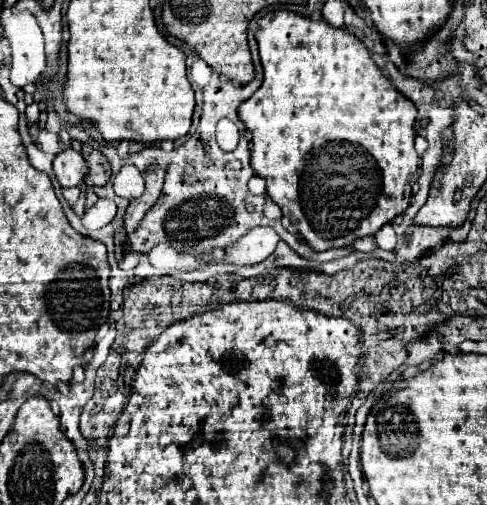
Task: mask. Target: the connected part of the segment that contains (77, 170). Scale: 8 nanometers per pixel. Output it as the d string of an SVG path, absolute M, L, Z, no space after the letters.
M68 147L66 151L58 153L54 159L54 173L62 187L76 187L82 185L88 177L86 159L80 151Z

